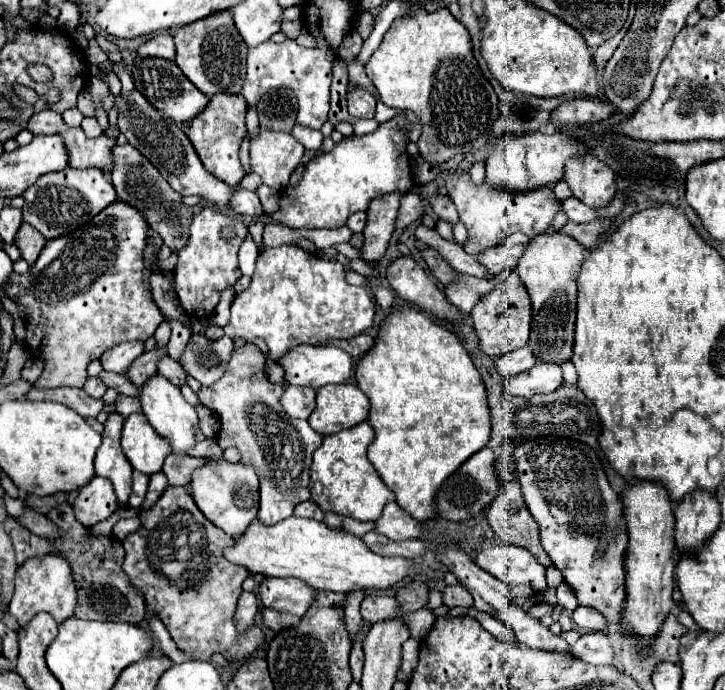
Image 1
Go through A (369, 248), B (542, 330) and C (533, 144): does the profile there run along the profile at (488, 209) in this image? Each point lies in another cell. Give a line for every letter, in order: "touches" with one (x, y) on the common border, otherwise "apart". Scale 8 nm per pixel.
A: apart
B: touches (540, 233)
C: touches (516, 191)

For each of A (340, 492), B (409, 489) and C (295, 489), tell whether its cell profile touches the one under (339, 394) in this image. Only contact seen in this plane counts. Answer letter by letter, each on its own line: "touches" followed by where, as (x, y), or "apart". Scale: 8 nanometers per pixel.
A: touches (344, 429)
B: touches (367, 399)
C: touches (313, 428)

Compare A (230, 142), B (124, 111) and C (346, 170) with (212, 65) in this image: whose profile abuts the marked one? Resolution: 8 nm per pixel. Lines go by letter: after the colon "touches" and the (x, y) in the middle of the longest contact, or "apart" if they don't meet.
A: touches (225, 93)
B: apart
C: apart

